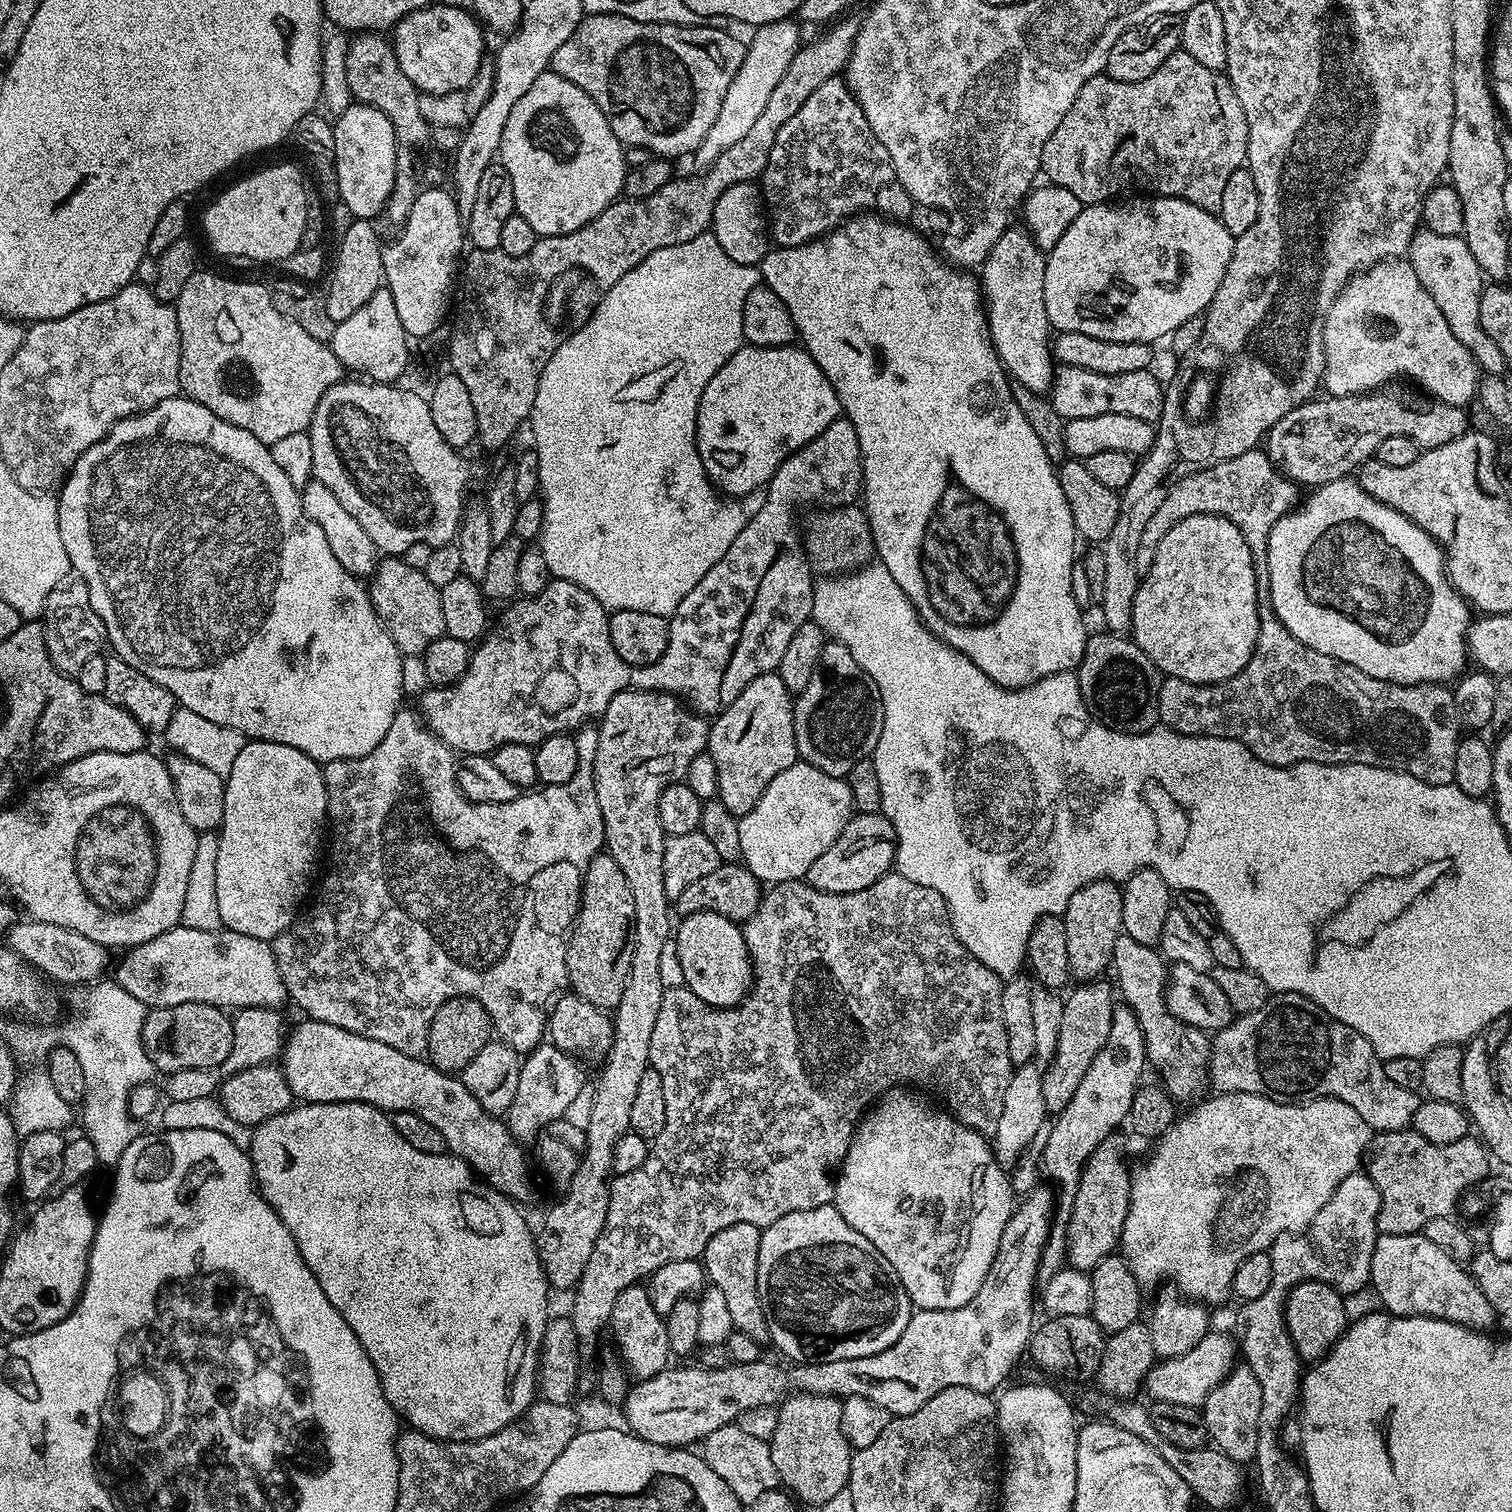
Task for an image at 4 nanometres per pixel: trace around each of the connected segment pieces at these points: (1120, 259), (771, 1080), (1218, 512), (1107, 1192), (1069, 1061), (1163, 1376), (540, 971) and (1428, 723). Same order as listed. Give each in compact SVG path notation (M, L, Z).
M1157 195L1140 199L1144 200L1081 207L1078 218L1070 222L1070 230L1047 253L1046 314L1056 332L1090 334L1090 338L1106 342L1152 344L1163 336L1171 337L1182 322L1190 322L1190 318L1207 312L1214 294L1218 294L1218 286L1222 286L1226 266L1230 266L1236 237L1226 230L1217 213L1202 210L1194 202Z
M899 874L884 876L874 882L874 886L866 890L854 890L850 894L830 894L810 886L804 880L791 880L771 885L761 895L758 910L754 910L754 914L743 921L742 927L748 955L752 957L754 965L754 983L752 991L740 1004L734 1008L715 1008L702 1002L698 994L682 987L667 989L662 1006L658 1006L658 1018L650 1033L648 1063L651 1068L658 1070L658 1078L662 1078L662 1095L666 1098L666 1126L662 1126L662 1134L651 1141L646 1162L642 1162L638 1170L630 1170L630 1174L616 1176L610 1183L606 1226L602 1226L602 1234L598 1234L598 1242L594 1242L590 1262L586 1262L586 1270L582 1270L582 1278L576 1283L576 1305L570 1311L576 1338L580 1341L581 1357L588 1358L592 1351L597 1351L592 1340L598 1339L600 1331L609 1327L614 1302L618 1302L618 1294L622 1290L631 1284L641 1283L666 1266L666 1262L703 1257L706 1242L710 1242L718 1230L726 1230L726 1226L734 1226L738 1222L750 1222L763 1230L769 1224L778 1222L778 1218L786 1218L786 1214L832 1204L836 1194L834 1173L844 1163L844 1155L848 1152L856 1125L869 1105L879 1100L888 1089L915 1086L929 1093L937 1092L945 1100L943 1103L947 1111L966 1127L982 1133L986 1138L991 1138L998 1130L1002 1101L1006 1098L1006 1086L1010 1086L1014 1067L1006 1050L1006 1026L1002 1026L1004 986L994 970L982 966L982 962L978 962L978 958L971 956L966 946L958 942L952 932L948 907L938 890L930 886L918 886L918 882L910 882L910 878Z
M1259 447L1251 448L1246 454L1238 454L1238 458L1230 458L1212 464L1209 468L1189 471L1187 476L1173 483L1172 487L1168 489L1165 500L1162 501L1162 506L1158 506L1158 510L1150 517L1150 522L1146 522L1146 530L1142 530L1142 543L1138 545L1138 558L1136 559L1138 570L1142 574L1150 570L1150 566L1154 562L1154 554L1158 550L1158 542L1162 542L1162 538L1166 538L1167 532L1174 526L1178 526L1178 522L1182 522L1182 518L1190 518L1194 514L1206 514L1207 512L1215 516L1224 516L1230 522L1234 522L1234 526L1238 526L1238 530L1242 530L1242 538L1246 538L1246 546L1250 546L1250 554L1256 559L1257 565L1267 565L1270 530L1274 530L1276 523L1286 513L1297 507L1298 501L1301 499L1300 492L1301 489L1298 485L1277 470L1267 451L1261 450Z
M1113 1134L1098 1145L1094 1154L1084 1161L1084 1169L1074 1194L1072 1214L1066 1225L1066 1260L1079 1272L1091 1273L1102 1258L1117 1251L1120 1235L1130 1206L1132 1174L1130 1164L1124 1161L1124 1140Z
M1097 978L1075 985L1072 993L1064 996L1062 1010L1062 1027L1058 1034L1058 1050L1054 1050L1054 1058L1047 1061L1042 1072L1042 1098L1046 1102L1049 1113L1058 1114L1074 1098L1074 1090L1078 1090L1078 1082L1090 1070L1090 1062L1094 1062L1094 1054L1102 1050L1106 1037L1110 1034L1110 1018L1118 1007L1112 1001L1114 988L1107 979Z
M1209 1330L1186 1354L1175 1356L1173 1360L1161 1359L1152 1365L1148 1376L1144 1379L1143 1391L1148 1392L1149 1401L1161 1404L1177 1404L1178 1406L1190 1406L1200 1408L1204 1399L1228 1377L1238 1360L1238 1344L1224 1332Z
M401 710L397 712L394 722L390 722L390 730L386 734L386 738L382 738L382 742L378 742L378 746L374 746L374 750L370 750L370 754L359 756L358 758L350 758L349 760L329 760L323 765L324 781L326 782L326 794L328 795L328 815L326 817L327 827L332 827L332 845L327 845L326 856L328 852L328 873L324 876L324 881L320 884L320 897L312 904L312 909L308 912L308 917L297 919L295 924L291 924L282 934L278 934L270 942L272 945L272 953L276 959L278 970L282 974L282 982L288 991L288 1000L296 1003L298 1007L304 1011L303 1015L309 1020L317 1020L318 1022L330 1022L330 1026L338 1026L342 1030L350 1030L350 1034L362 1034L362 1038L374 1038L374 1042L386 1042L386 1046L394 1046L394 1050L402 1050L402 1054L410 1054L411 1056L420 1056L422 1046L427 1045L428 1035L430 1034L430 1022L434 1022L434 1014L438 1014L438 1010L446 1001L455 996L469 996L478 1002L482 1002L482 1006L486 1010L486 1014L490 1014L490 1022L492 1023L492 1031L499 1039L508 1044L515 1052L527 1054L533 1052L536 1047L545 1039L546 1029L548 1026L548 1013L557 996L561 995L569 987L568 971L566 970L566 954L568 953L568 938L572 935L572 925L576 923L576 913L580 911L580 897L584 887L584 871L588 868L589 862L597 856L597 854L605 847L604 843L604 823L602 822L602 806L598 806L598 790L594 790L594 754L598 750L598 734L599 727L585 726L575 733L576 745L578 746L578 770L574 770L574 778L570 778L570 782L565 784L546 784L537 787L535 790L528 790L521 794L518 798L514 798L510 802L502 802L501 804L476 804L472 800L464 797L464 791L460 788L460 783L456 780L458 771L458 756L449 748L446 742L442 742L428 730L427 724L424 722L423 716L419 711Z
M1260 578L1256 581L1256 593L1258 594L1258 622L1260 629L1258 630L1258 642L1254 654L1250 658L1250 662L1246 662L1246 666L1238 674L1234 674L1234 678L1223 680L1217 684L1195 684L1194 682L1186 682L1182 678L1174 678L1173 676L1164 676L1160 681L1160 693L1158 694L1158 706L1160 707L1160 724L1169 728L1172 732L1181 732L1187 736L1217 736L1218 738L1230 738L1242 742L1248 747L1253 754L1262 762L1267 764L1276 764L1279 768L1287 768L1289 764L1300 764L1304 760L1310 762L1318 762L1319 764L1365 764L1366 766L1382 766L1383 768L1392 768L1396 772L1405 772L1414 778L1418 778L1422 782L1430 782L1431 784L1450 784L1454 778L1454 754L1458 750L1462 739L1462 725L1460 715L1458 714L1458 706L1454 702L1454 691L1447 683L1438 684L1395 684L1394 682L1386 682L1378 678L1370 678L1370 674L1362 674L1362 670L1354 670L1354 666L1350 666L1346 662L1338 662L1338 658L1330 658L1330 654L1318 654L1318 650L1310 650L1310 646L1306 646L1302 642L1298 642L1298 638L1294 638L1290 634L1290 630L1286 630L1286 626L1282 626L1282 622L1278 618L1278 614L1272 605L1272 595L1270 594L1270 582L1266 578Z

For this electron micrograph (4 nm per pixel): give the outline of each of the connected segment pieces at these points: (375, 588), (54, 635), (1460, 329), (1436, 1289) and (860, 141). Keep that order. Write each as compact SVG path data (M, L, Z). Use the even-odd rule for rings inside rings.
M384 558L377 563L370 583L376 617L384 623L390 638L394 638L394 646L398 646L401 656L423 656L426 646L444 635L440 589L426 578L424 571L408 566L403 558Z
M69 575L58 586L54 586L54 590L50 590L44 603L42 623L50 660L66 676L75 677L84 663L101 655L100 647L105 647L104 623L90 602L90 590L81 576Z
M1420 230L1413 236L1406 256L1414 274L1418 274L1418 282L1422 282L1426 294L1434 298L1434 303L1437 304L1438 310L1442 310L1446 322L1450 322L1454 338L1458 338L1470 350L1476 363L1487 375L1504 376L1509 367L1506 358L1502 350L1498 350L1494 338L1490 338L1480 325L1480 295L1486 287L1486 277L1480 271L1474 254L1470 254L1470 246L1466 246L1462 238L1439 236L1427 230Z
M1423 1234L1377 1235L1370 1284L1375 1288L1381 1305L1393 1316L1433 1316L1470 1330L1491 1329L1492 1320L1497 1319L1471 1271L1465 1265L1454 1262L1454 1258L1447 1256L1443 1250L1438 1250L1434 1242L1426 1242Z
M840 76L822 82L822 86L802 102L798 114L778 130L774 150L770 150L770 162L766 162L762 177L762 195L770 221L771 239L782 248L797 248L819 240L832 229L839 228L843 221L851 220L865 210L875 210L897 222L907 221L907 216L911 217L914 212L910 194L906 194L902 182L898 182L898 174L890 162L890 154L886 154L886 146L882 146L874 130L870 130L870 122L866 122L862 106Z

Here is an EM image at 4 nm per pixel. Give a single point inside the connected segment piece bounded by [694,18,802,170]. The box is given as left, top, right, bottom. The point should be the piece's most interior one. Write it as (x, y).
(771, 52)

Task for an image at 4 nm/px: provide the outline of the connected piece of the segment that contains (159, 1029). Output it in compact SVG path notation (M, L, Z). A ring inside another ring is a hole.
M182 1002L182 1006L153 1008L142 1026L144 1049L160 1074L191 1068L217 1068L226 1062L237 1035L233 1017L225 1009L202 1002Z

